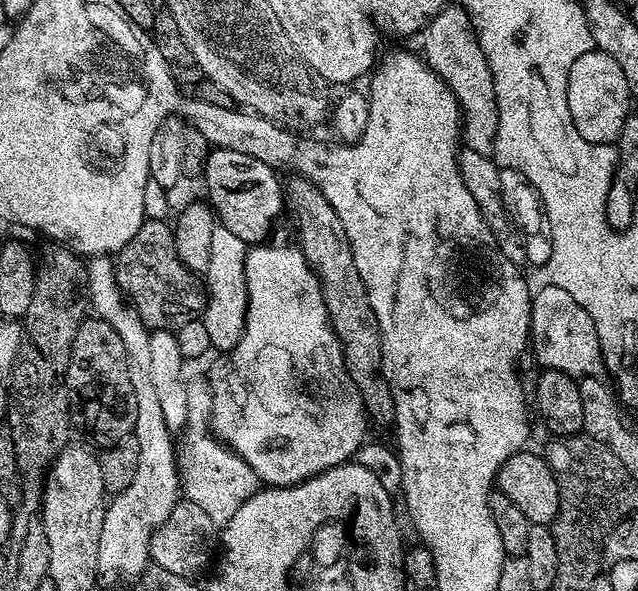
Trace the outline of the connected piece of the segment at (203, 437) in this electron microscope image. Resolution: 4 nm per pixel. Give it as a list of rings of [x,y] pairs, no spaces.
[[[210,350],[199,357],[185,359],[182,365],[182,385],[186,385],[186,425],[182,432],[184,449],[182,445],[178,460],[183,498],[203,509],[212,523],[223,525],[242,509],[242,501],[259,491],[262,484],[254,469],[212,434],[212,366],[217,358],[217,352]]]

